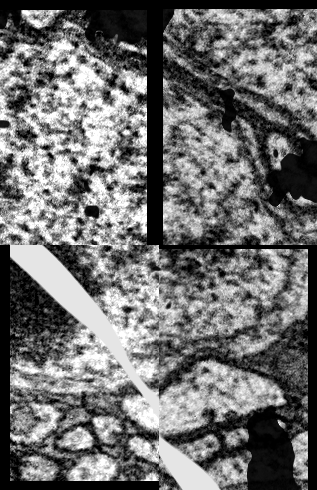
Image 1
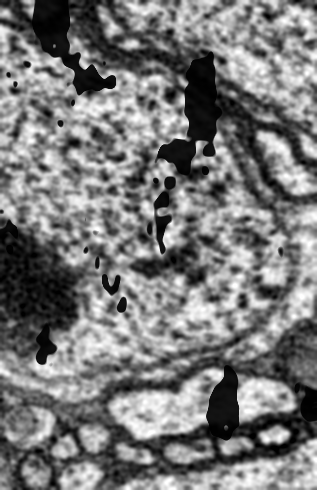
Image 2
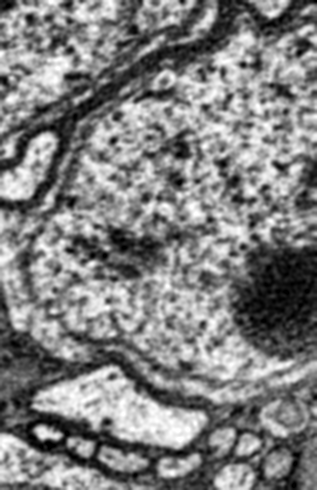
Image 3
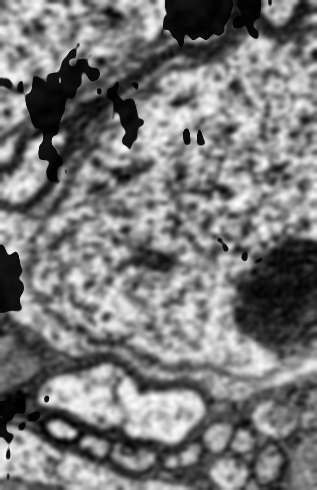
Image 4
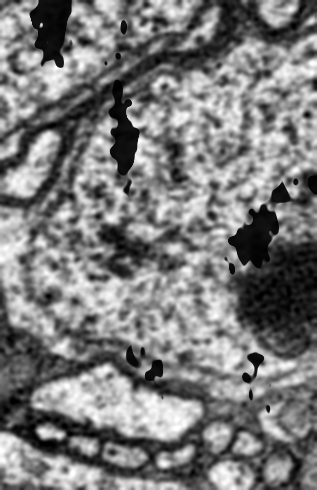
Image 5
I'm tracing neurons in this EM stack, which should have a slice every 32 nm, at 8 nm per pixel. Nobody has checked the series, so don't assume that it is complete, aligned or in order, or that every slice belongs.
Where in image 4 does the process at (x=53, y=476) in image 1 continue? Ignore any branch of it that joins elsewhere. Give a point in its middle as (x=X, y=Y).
(x=266, y=467)

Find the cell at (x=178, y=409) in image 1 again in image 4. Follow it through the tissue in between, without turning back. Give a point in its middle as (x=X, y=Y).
(x=108, y=398)

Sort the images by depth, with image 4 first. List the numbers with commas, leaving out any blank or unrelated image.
4, 2, 5, 3, 1

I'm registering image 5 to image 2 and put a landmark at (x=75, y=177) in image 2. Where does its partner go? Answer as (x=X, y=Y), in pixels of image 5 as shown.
(x=239, y=182)

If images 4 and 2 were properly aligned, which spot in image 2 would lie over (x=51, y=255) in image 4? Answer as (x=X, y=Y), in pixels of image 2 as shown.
(x=266, y=250)

